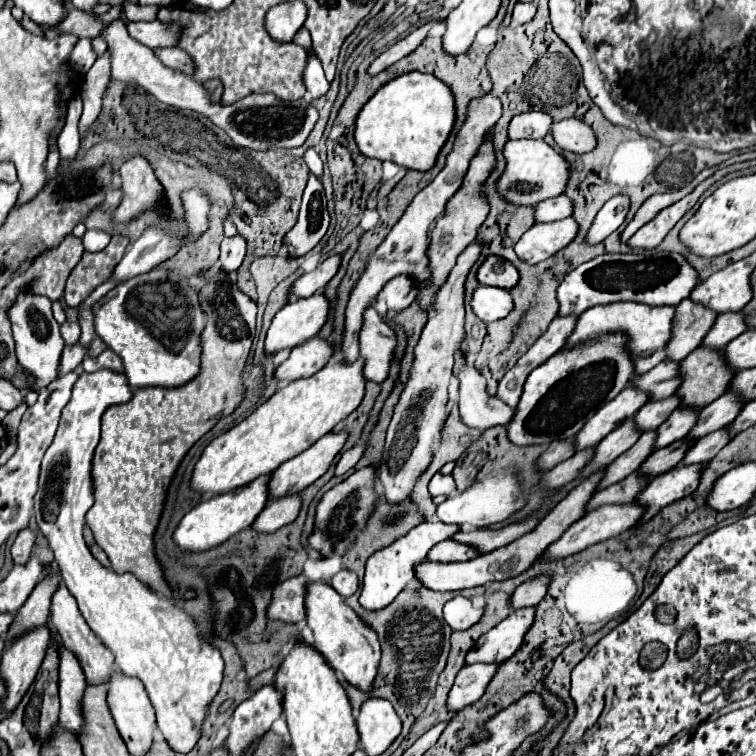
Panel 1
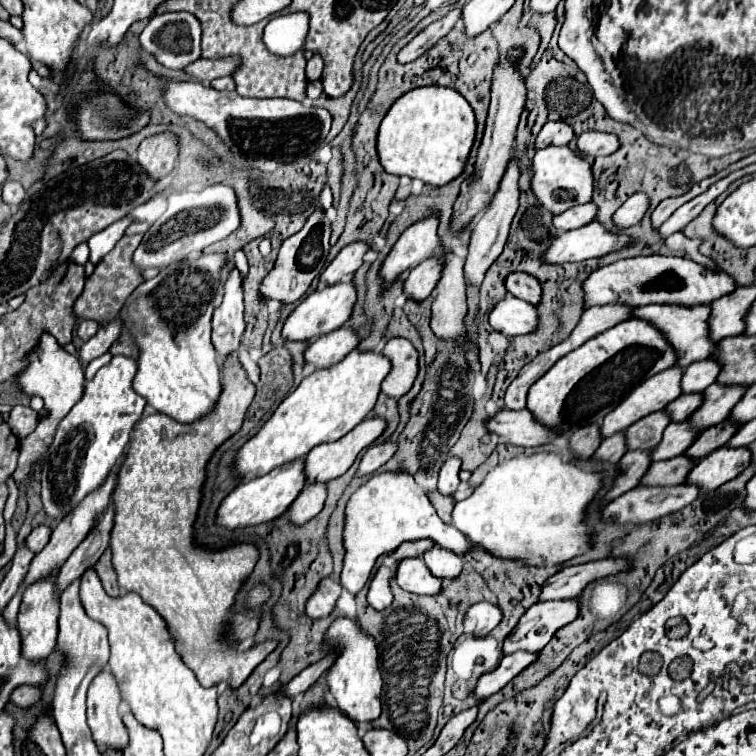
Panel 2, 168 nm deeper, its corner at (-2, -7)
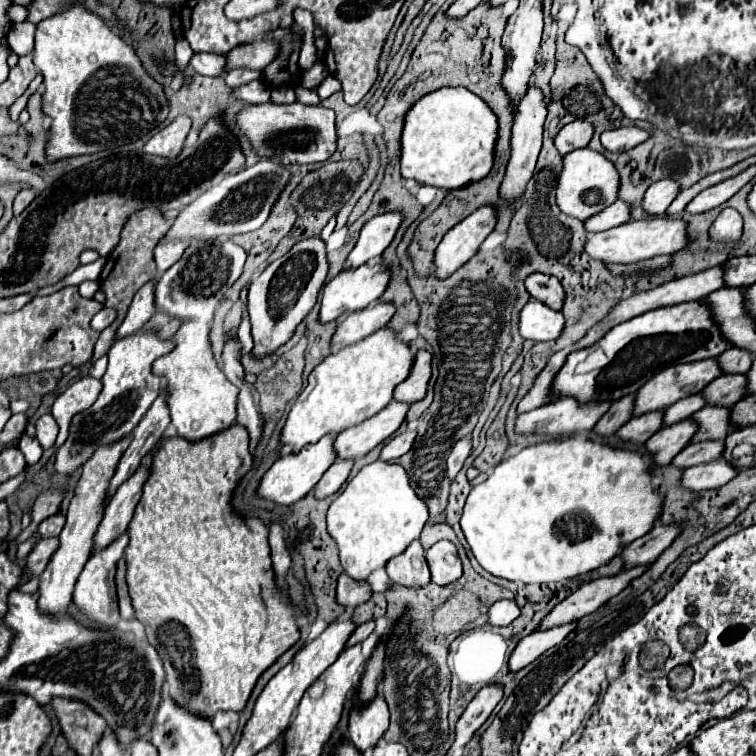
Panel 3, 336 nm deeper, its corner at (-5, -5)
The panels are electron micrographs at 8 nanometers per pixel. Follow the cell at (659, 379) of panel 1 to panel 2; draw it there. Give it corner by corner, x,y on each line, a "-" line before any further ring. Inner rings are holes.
712,359
696,361
688,365
682,373
682,381
680,381
682,393
700,393
708,385
712,385
716,377
718,377
718,363
714,363

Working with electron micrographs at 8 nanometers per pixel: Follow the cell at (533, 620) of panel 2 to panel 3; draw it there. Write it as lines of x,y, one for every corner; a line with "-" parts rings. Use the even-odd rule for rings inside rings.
639,565
631,569
623,569
617,575
611,577
601,577
591,583
581,585
573,595
563,599
551,613
545,617
545,623
541,623
541,629
549,629
555,625
569,623
573,619
581,619
593,611
597,611
601,605
605,605
611,597
619,595
633,579
641,577
649,565

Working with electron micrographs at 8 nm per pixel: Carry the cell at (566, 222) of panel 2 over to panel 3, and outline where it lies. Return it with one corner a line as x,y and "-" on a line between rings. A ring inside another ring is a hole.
617,201
617,203
613,203
613,207
605,209
601,215
591,217
591,221
587,221
585,227
589,233
619,227
619,225
631,221
631,211
633,211
633,207
627,201

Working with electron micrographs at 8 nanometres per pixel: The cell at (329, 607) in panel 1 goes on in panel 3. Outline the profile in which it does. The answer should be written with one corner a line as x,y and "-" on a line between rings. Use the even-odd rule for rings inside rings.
375,697
369,705
353,709
349,717
347,739
361,753
367,753
379,743
387,727
389,727
389,709
385,705
385,699

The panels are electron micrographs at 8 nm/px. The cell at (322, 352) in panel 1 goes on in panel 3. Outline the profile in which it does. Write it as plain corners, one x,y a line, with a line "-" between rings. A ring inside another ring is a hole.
373,303
357,313
349,313
337,327
337,333
333,337
333,345
353,345
365,337
369,337
371,333
375,333
377,329
385,327
389,323
389,319
395,313
395,305
393,303

